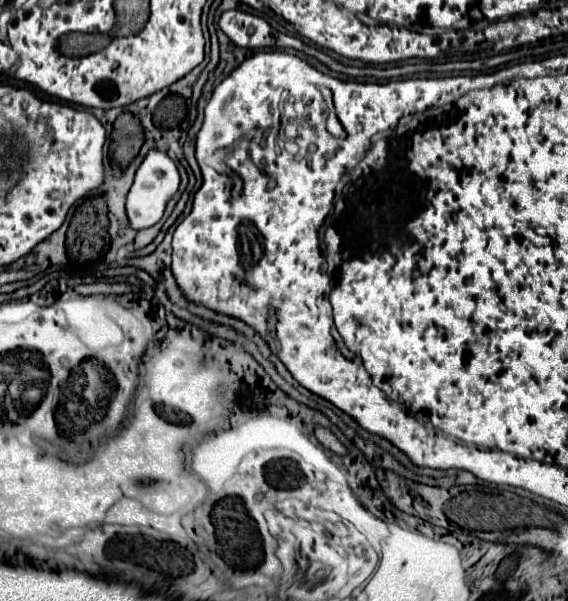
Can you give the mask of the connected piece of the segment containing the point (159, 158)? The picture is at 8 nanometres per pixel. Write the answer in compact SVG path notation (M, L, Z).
M150 150L148 156L144 158L144 162L140 164L140 168L136 170L134 184L126 196L126 216L128 216L130 228L144 230L144 228L154 226L162 218L166 202L174 196L178 186L180 186L180 174L176 170L176 164L168 158L168 154Z

